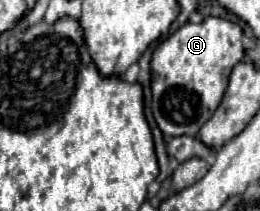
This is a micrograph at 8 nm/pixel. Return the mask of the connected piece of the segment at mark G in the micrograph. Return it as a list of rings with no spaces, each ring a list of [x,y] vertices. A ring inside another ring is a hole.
[[[206,18],[200,24],[184,24],[170,34],[152,56],[152,114],[166,136],[196,136],[202,124],[218,108],[230,68],[244,60],[242,28],[224,18]]]

